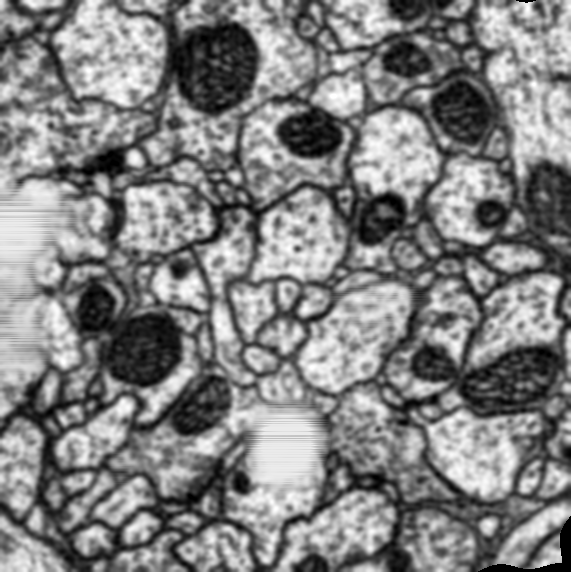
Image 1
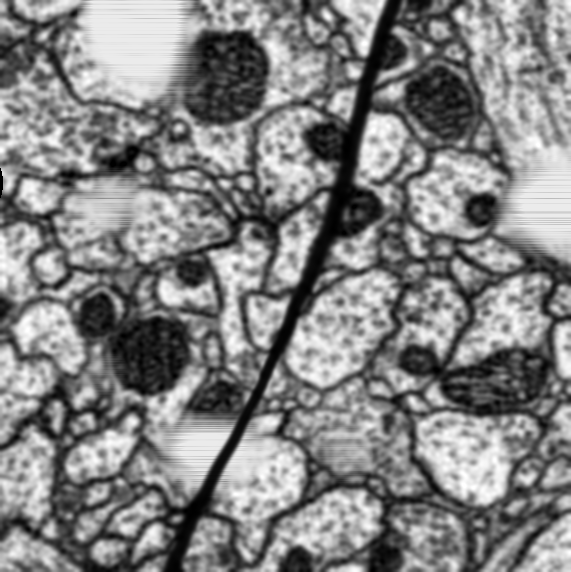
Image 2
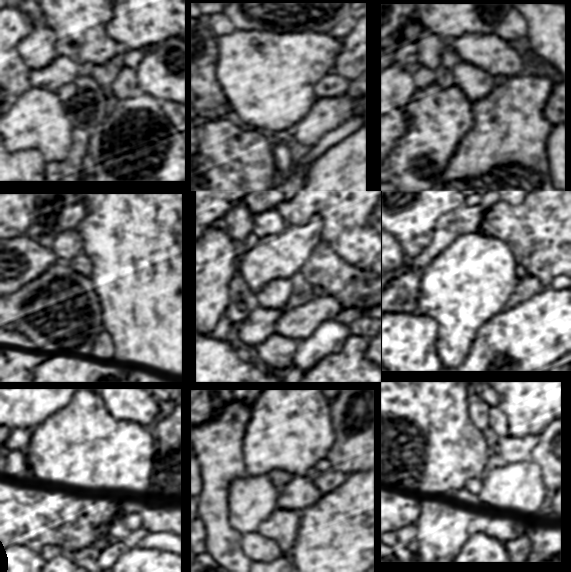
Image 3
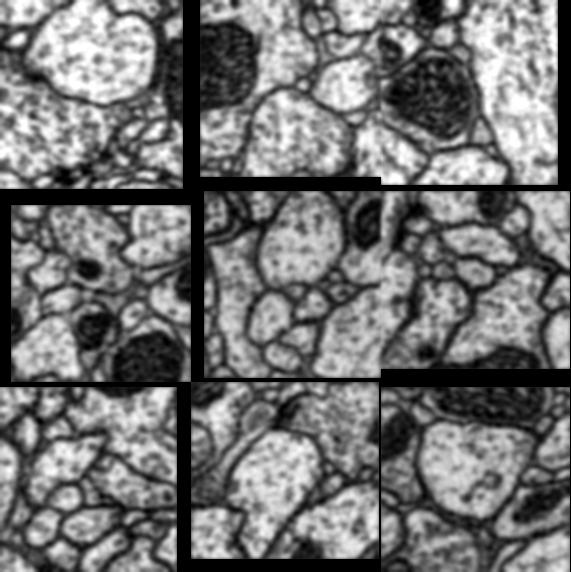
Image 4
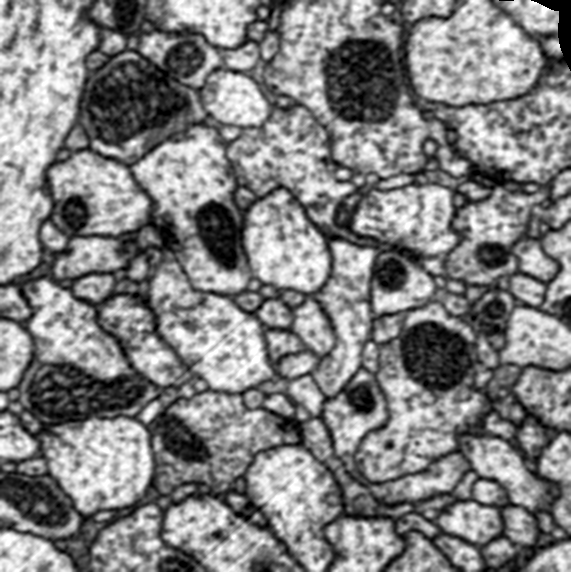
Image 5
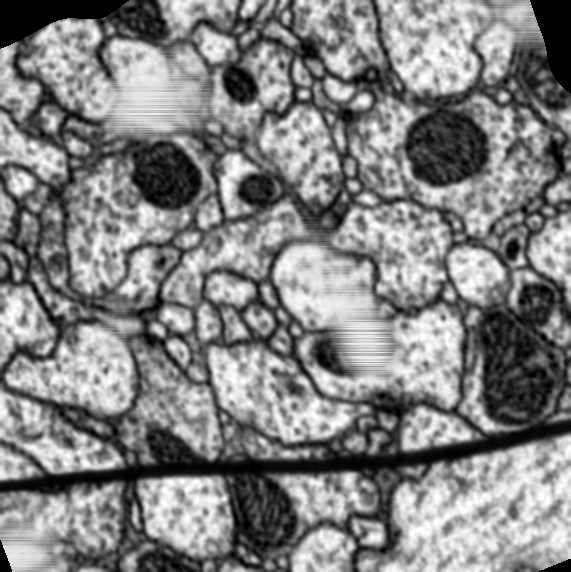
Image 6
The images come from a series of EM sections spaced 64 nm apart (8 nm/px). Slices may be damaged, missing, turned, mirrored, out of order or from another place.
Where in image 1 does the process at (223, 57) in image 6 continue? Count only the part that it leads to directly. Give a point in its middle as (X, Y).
(48, 272)

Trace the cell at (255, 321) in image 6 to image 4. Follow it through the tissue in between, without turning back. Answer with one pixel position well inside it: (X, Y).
(315, 305)

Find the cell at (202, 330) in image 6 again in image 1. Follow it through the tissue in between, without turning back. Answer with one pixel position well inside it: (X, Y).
(262, 361)

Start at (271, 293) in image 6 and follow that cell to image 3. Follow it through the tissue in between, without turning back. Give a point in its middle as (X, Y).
(280, 479)

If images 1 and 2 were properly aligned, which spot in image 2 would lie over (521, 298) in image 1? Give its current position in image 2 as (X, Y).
(513, 295)

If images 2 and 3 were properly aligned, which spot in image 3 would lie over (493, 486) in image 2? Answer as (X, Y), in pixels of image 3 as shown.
(295, 103)

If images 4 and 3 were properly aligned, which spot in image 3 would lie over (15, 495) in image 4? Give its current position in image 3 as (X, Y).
(225, 294)

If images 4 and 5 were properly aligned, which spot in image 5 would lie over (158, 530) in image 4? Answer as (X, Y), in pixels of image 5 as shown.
(398, 525)

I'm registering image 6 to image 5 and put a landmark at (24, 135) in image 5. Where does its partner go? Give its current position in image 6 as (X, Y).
(519, 452)

